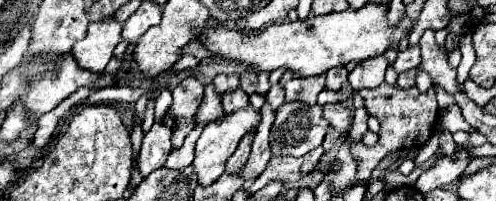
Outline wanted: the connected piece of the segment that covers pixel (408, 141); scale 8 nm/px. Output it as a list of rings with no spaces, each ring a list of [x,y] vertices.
[[[388,83],[378,85],[376,89],[362,89],[360,95],[366,101],[366,111],[380,121],[380,139],[374,147],[366,147],[362,142],[352,147],[352,155],[356,161],[360,161],[356,179],[360,183],[370,179],[370,171],[392,151],[418,151],[422,149],[428,139],[432,137],[434,125],[438,121],[438,105],[436,105],[436,91],[430,87],[426,93],[420,93],[418,87],[400,89],[390,87]]]

